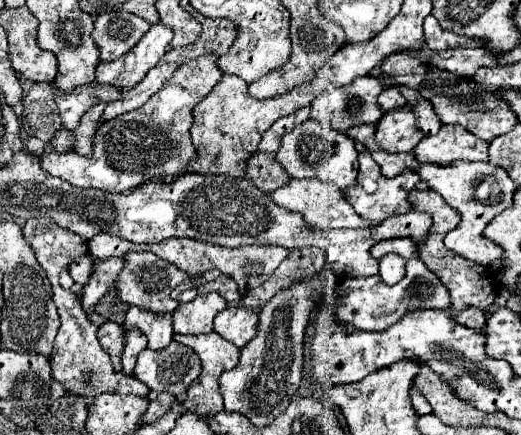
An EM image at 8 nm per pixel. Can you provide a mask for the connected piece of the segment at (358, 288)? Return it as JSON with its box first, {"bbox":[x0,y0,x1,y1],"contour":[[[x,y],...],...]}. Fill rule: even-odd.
{"bbox":[334,239,486,329],"contour":[[[391,239],[381,241],[371,249],[371,255],[383,256],[389,252],[402,255],[408,263],[406,263],[406,277],[402,281],[398,281],[396,285],[386,285],[382,283],[382,277],[362,277],[362,279],[344,279],[338,289],[336,289],[336,301],[334,301],[334,309],[340,317],[342,323],[350,323],[356,329],[368,329],[372,325],[384,325],[384,329],[388,329],[390,325],[394,325],[396,321],[400,321],[408,311],[412,309],[422,309],[422,307],[432,307],[432,309],[444,309],[450,311],[458,323],[472,327],[472,329],[482,329],[486,325],[484,313],[480,309],[466,309],[466,311],[454,311],[454,307],[450,305],[450,295],[446,291],[446,287],[438,281],[438,277],[434,273],[430,273],[430,269],[418,259],[416,255],[416,245],[412,239]]]}

